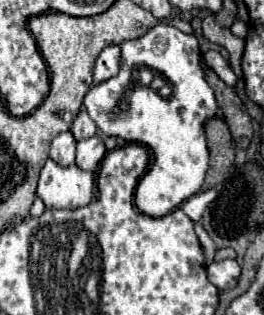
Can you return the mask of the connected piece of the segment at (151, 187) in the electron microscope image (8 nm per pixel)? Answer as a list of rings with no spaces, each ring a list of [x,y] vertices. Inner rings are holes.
[[[157,24],[147,34],[137,40],[127,40],[121,44],[121,72],[97,86],[93,86],[85,96],[85,108],[95,120],[97,128],[107,136],[121,136],[127,142],[143,144],[153,154],[151,170],[139,180],[135,192],[135,204],[147,216],[165,216],[173,208],[181,206],[187,198],[199,192],[209,162],[209,150],[205,142],[205,124],[217,116],[215,94],[209,88],[203,66],[199,40],[193,34],[183,34],[169,24]],[[147,72],[153,74],[147,82]]]

